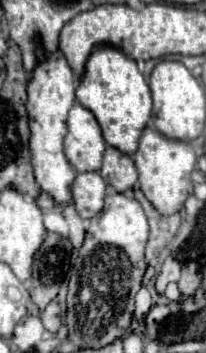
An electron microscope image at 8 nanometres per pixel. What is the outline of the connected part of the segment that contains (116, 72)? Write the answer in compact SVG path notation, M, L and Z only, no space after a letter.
M96 44L84 64L84 72L76 88L76 98L84 108L94 112L108 146L116 146L118 150L124 150L124 154L136 152L140 134L144 126L150 124L152 96L148 82L130 56L112 44Z

